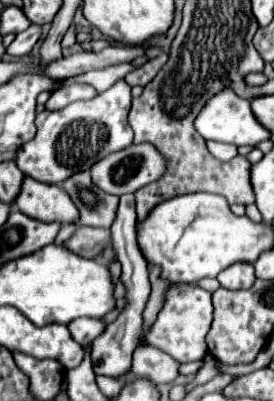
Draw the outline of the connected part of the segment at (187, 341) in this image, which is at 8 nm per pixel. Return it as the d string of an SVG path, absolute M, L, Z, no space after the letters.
M172 283L168 287L168 293L164 295L164 305L158 311L156 321L146 333L146 343L166 351L172 355L178 363L198 361L206 355L204 337L212 323L212 299L210 293L198 285L186 285L186 283Z

